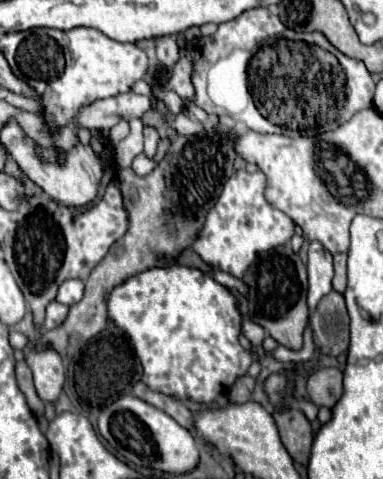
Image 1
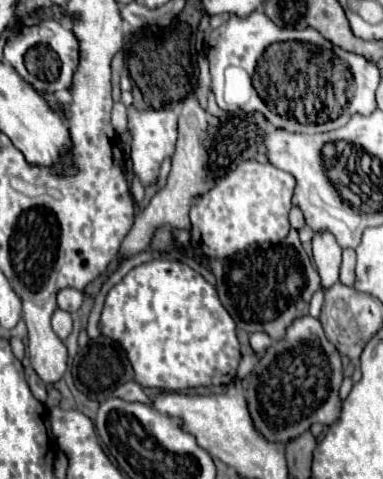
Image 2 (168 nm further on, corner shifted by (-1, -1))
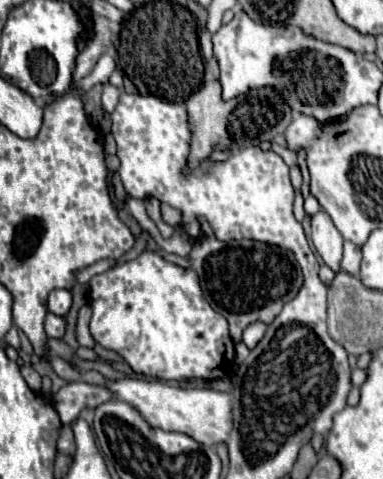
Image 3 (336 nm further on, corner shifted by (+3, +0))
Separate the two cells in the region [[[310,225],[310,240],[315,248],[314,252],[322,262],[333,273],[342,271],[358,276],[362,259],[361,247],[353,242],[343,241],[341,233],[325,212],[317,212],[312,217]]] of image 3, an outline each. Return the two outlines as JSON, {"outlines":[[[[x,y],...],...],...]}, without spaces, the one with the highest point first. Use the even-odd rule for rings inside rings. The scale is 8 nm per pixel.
{"outlines":[[[[319,211],[311,220],[310,240],[314,246],[314,252],[322,259],[333,273],[340,272],[340,264],[344,250],[344,241],[341,233],[335,228],[329,215]]],[[[344,241],[344,250],[340,264],[340,271],[352,276],[358,276],[362,259],[361,247],[353,242]]]]}

